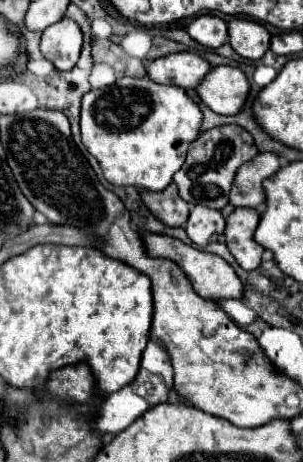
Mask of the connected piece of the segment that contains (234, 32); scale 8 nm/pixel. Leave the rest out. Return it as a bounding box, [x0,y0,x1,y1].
[229,18,271,60]

